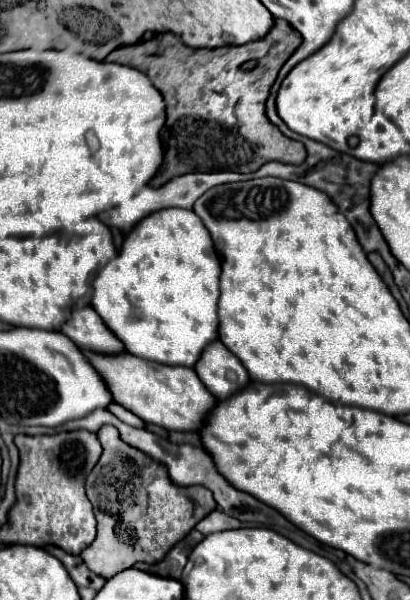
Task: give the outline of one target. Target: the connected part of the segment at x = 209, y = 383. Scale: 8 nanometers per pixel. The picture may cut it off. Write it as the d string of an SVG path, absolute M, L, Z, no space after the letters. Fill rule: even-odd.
M219 339L203 349L193 369L215 399L227 399L233 391L239 391L249 383L249 375L241 361Z

